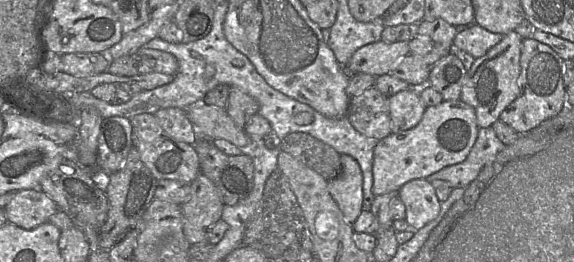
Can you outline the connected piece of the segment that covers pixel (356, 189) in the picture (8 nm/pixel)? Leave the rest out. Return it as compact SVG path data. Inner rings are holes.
M340 154L342 172L328 181L328 191L349 224L363 211L363 174L359 163L350 155Z

